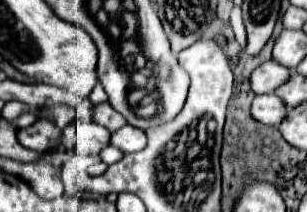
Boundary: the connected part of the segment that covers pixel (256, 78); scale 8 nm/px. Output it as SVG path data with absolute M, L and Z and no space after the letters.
M275 60L263 62L261 66L257 66L251 72L251 90L255 94L271 94L275 92L275 88L279 88L283 82L287 82L287 78L291 76L291 72L285 66L279 66Z

